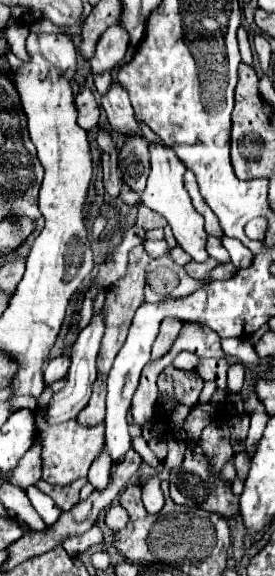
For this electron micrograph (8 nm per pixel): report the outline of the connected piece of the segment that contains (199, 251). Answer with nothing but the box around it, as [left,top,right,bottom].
[142,144,208,262]

